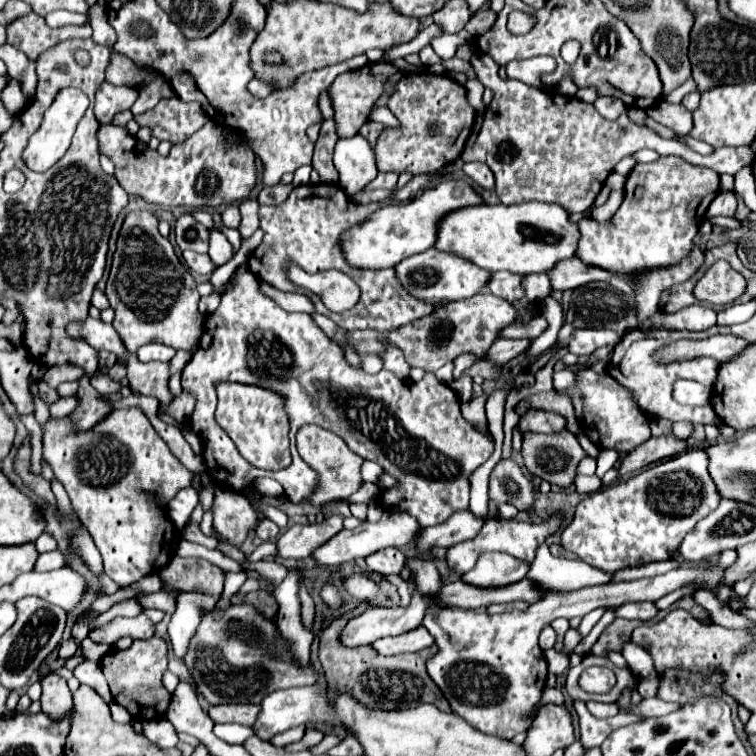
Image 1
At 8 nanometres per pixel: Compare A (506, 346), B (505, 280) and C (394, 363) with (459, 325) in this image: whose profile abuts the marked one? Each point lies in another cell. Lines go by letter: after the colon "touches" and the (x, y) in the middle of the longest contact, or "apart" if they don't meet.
A: touches (489, 348)
B: touches (499, 296)
C: touches (398, 348)

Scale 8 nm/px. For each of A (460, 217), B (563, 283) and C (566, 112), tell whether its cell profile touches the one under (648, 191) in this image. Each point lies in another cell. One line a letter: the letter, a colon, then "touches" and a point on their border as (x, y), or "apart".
A: touches (578, 239)
B: touches (596, 267)
C: touches (692, 163)

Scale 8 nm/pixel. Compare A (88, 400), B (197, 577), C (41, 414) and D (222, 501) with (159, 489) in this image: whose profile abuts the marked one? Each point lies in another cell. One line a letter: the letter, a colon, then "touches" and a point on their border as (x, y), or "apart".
A: touches (87, 429)
B: touches (167, 564)
C: touches (45, 422)
D: apart

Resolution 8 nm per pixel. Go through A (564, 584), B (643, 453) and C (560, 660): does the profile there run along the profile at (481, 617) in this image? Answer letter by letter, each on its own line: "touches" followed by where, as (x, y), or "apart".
A: touches (581, 588)
B: apart
C: touches (546, 662)

